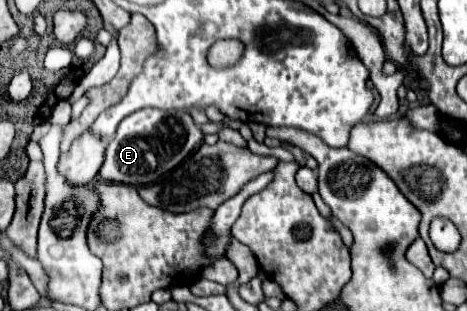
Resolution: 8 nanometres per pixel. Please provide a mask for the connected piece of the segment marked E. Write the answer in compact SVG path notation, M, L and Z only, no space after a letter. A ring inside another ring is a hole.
M144 108L132 112L120 122L114 138L110 140L98 178L104 182L120 182L130 186L154 184L162 174L178 166L202 142L202 138L200 128L184 110Z

